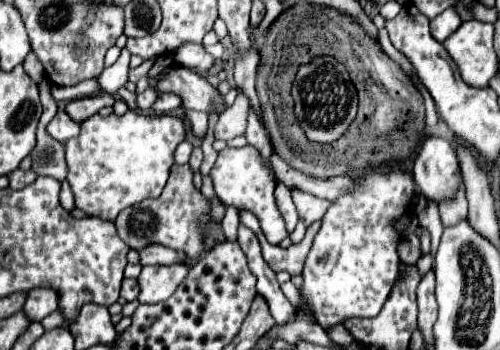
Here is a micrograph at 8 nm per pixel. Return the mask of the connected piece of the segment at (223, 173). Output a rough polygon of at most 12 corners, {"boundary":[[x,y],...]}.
{"boundary":[[246,144],[210,172],[216,196],[250,210],[270,244],[286,236],[276,176]]}

